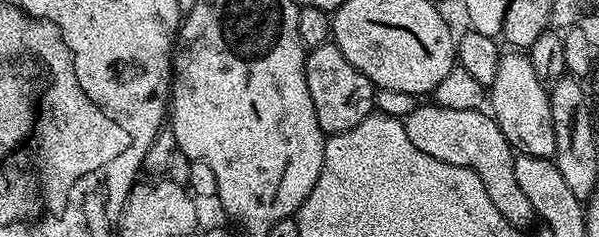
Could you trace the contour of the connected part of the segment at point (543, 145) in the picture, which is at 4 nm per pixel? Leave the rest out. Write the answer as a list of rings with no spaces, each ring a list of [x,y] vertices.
[[[507,50],[500,55],[497,78],[493,78],[493,82],[489,86],[489,108],[494,115],[497,126],[501,126],[501,134],[505,134],[505,138],[516,153],[547,160],[554,157],[555,139],[553,138],[551,97],[543,81],[537,78],[537,73],[533,70],[531,57],[526,51]]]

